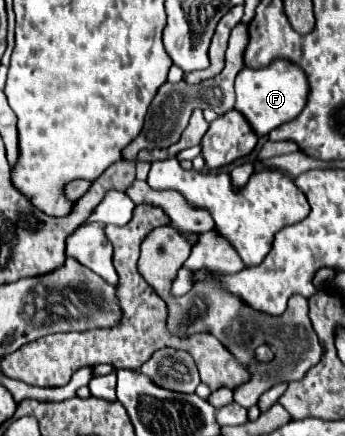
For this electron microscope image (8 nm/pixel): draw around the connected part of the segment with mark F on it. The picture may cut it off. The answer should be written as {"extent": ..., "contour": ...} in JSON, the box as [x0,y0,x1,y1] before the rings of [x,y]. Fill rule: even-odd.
{"extent":[235,59,309,137],"contour":[[[275,59],[271,61],[271,65],[261,69],[243,67],[235,79],[235,93],[237,93],[235,109],[247,117],[253,131],[261,137],[273,131],[275,127],[295,119],[303,111],[309,97],[309,81],[299,65],[287,59]]]}

